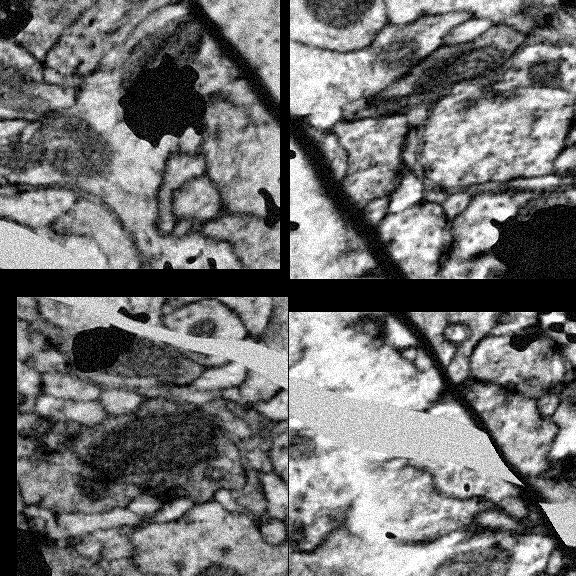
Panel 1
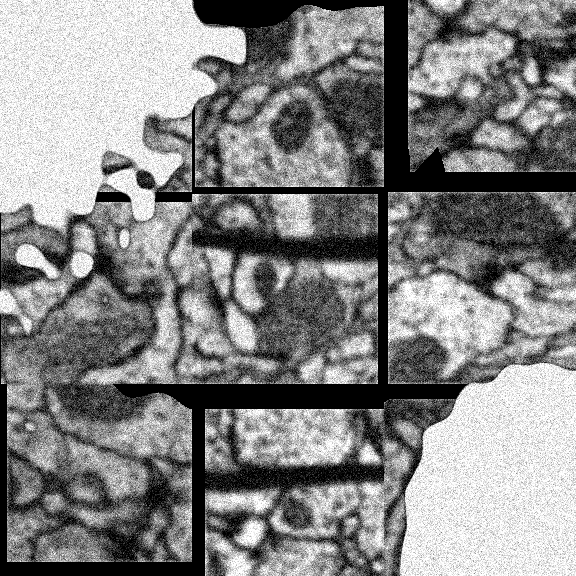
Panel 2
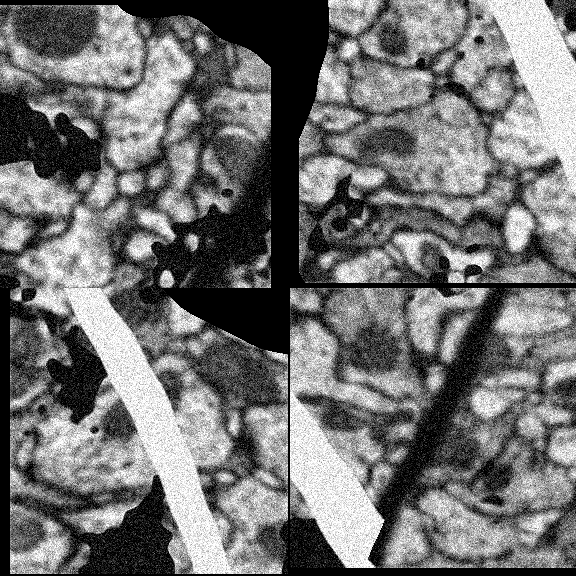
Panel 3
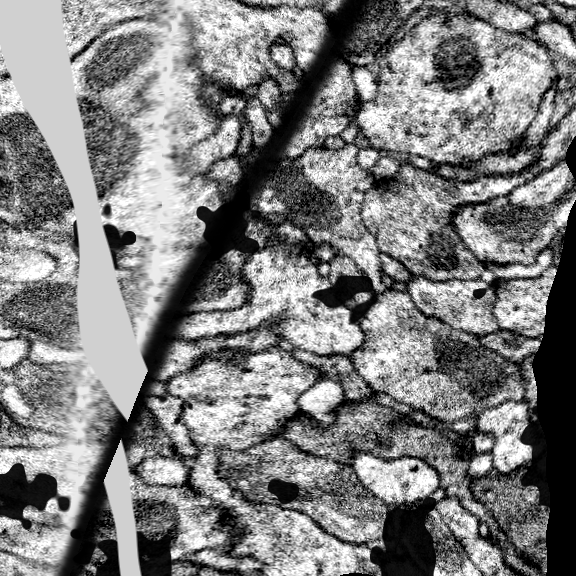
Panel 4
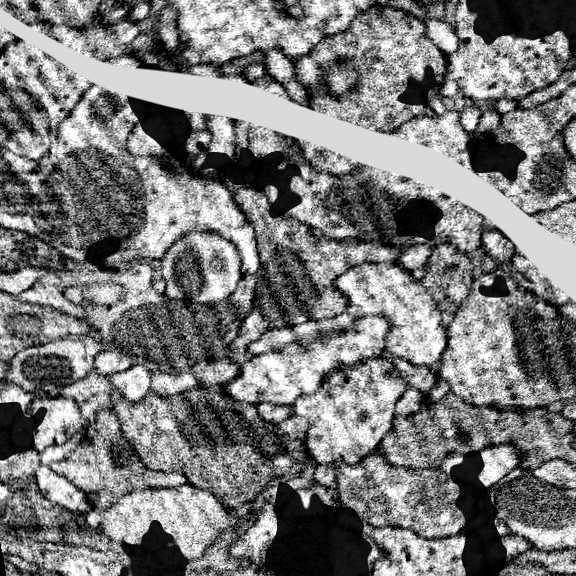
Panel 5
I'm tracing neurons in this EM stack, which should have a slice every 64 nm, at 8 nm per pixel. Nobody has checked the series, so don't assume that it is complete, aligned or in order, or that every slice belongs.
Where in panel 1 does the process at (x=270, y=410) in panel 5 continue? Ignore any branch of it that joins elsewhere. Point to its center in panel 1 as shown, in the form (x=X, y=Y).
(x=258, y=459)

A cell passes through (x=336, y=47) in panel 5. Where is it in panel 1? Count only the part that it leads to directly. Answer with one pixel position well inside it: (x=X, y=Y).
(x=373, y=172)

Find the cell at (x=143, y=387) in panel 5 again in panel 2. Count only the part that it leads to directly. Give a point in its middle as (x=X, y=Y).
(x=336, y=378)

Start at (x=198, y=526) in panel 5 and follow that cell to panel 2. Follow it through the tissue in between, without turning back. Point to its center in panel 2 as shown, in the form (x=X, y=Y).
(x=536, y=318)

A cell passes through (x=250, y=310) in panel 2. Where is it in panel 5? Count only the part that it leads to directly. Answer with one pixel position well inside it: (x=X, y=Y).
(x=201, y=269)

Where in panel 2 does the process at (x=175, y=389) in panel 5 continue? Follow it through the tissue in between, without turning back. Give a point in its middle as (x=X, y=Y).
(x=313, y=371)

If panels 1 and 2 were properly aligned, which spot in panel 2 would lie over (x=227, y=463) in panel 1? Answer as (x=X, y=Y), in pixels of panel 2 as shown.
(x=435, y=228)

